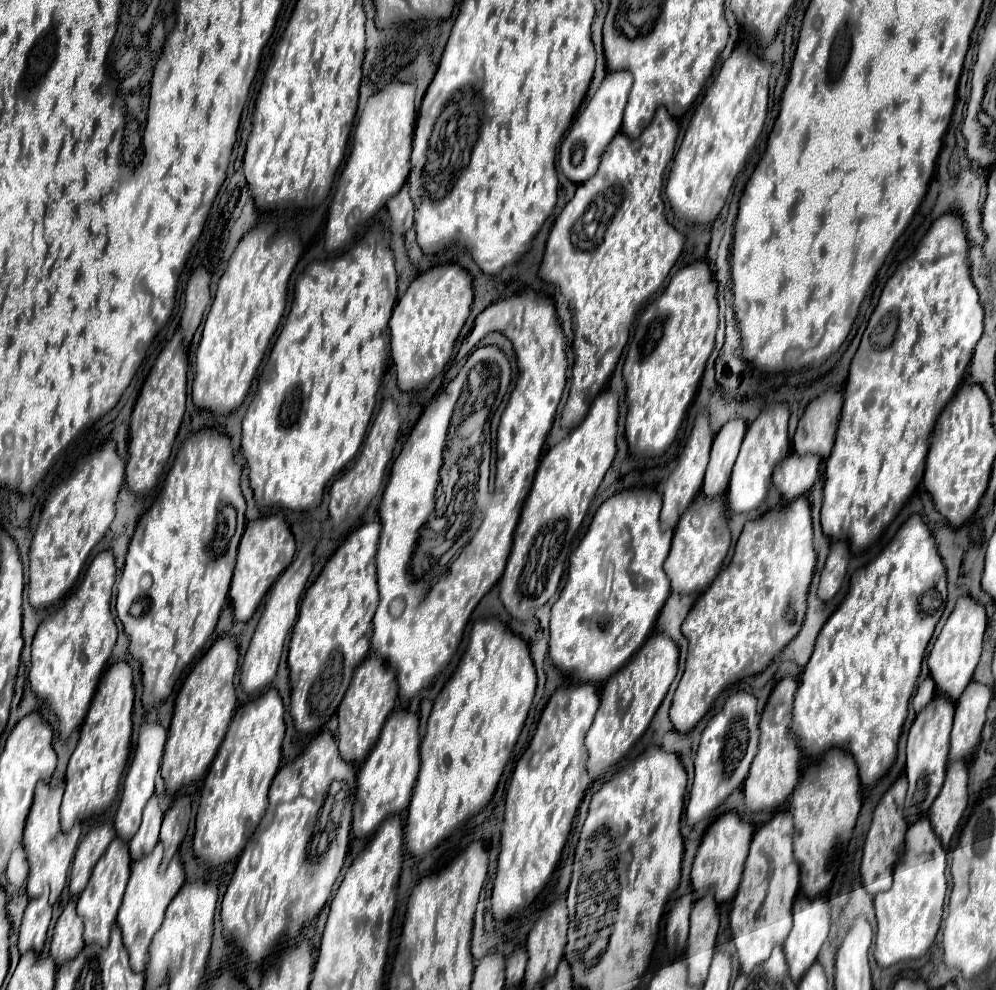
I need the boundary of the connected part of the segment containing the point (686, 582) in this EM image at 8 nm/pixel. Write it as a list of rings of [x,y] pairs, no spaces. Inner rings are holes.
[[[699,494],[693,504],[687,508],[683,518],[679,520],[671,544],[671,552],[665,562],[667,576],[671,580],[671,590],[677,594],[701,594],[705,592],[715,576],[721,570],[721,564],[727,556],[729,544],[731,544],[731,532],[727,526],[727,500],[725,496],[715,498],[713,502],[707,502],[703,494]]]

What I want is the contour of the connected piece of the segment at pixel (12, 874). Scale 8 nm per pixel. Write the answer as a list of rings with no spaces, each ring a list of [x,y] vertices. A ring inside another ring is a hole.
[[[23,846],[15,848],[7,866],[7,880],[15,890],[21,890],[25,886],[27,880],[27,858],[25,858],[25,850]]]

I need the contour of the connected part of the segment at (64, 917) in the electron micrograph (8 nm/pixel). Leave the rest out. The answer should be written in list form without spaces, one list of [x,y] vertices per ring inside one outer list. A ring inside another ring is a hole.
[[[71,898],[53,930],[51,958],[55,958],[57,966],[73,960],[85,946],[83,944],[83,918],[79,918],[79,914],[75,912],[75,904],[77,904],[77,898]]]

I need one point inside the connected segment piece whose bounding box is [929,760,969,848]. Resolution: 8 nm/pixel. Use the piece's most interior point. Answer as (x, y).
(947, 809)

